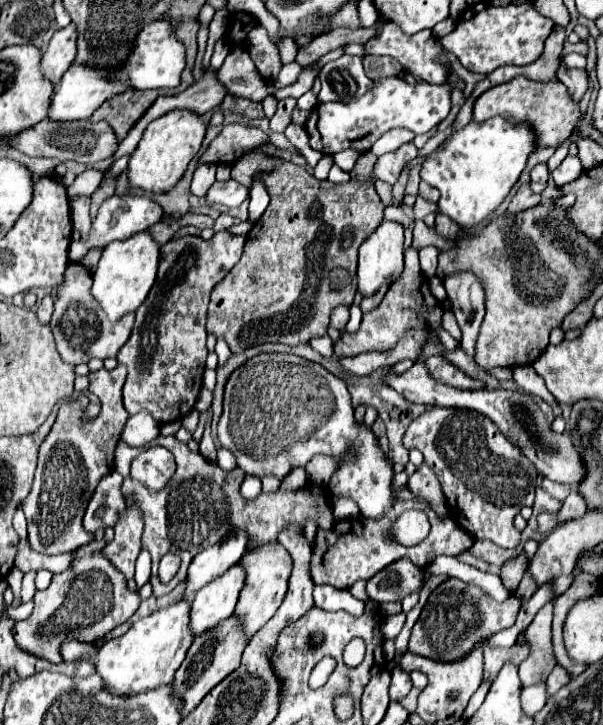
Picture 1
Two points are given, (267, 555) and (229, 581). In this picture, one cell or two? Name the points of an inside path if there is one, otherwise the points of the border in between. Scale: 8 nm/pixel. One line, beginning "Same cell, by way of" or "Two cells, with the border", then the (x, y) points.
Two cells, with the border (235, 613), (236, 604), (238, 603), (240, 592), (243, 590), (245, 584), (245, 570), (244, 567), (239, 564)

